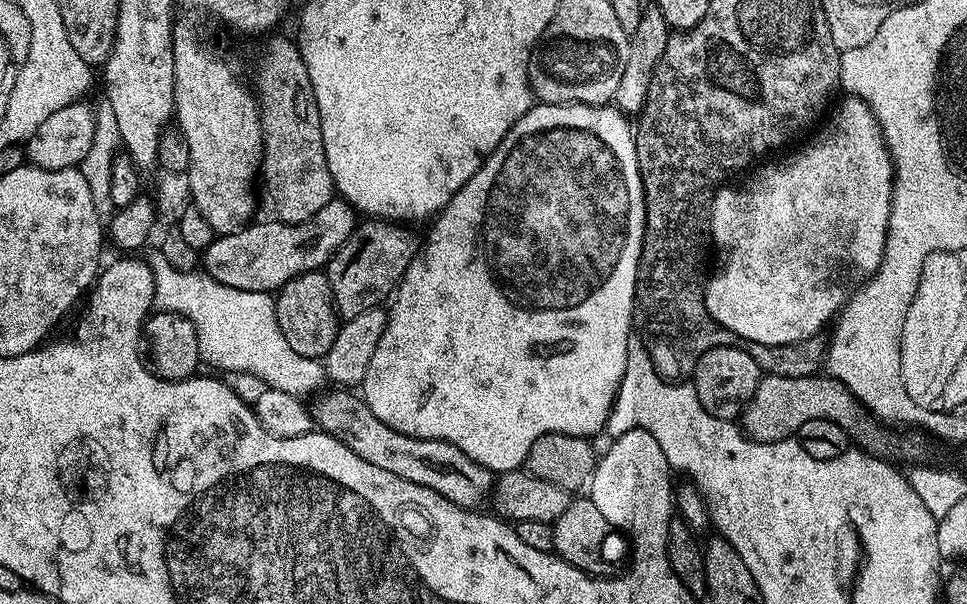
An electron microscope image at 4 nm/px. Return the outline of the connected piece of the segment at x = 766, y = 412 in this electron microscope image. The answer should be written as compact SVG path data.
M815 374L806 377L788 377L779 375L761 375L759 384L748 397L744 408L743 435L762 442L774 442L795 437L802 422L810 422L810 418L826 418L830 422L838 422L842 430L848 432L853 441L856 440L861 449L869 454L878 454L880 433L871 424L869 415L850 389L840 380L827 374Z

